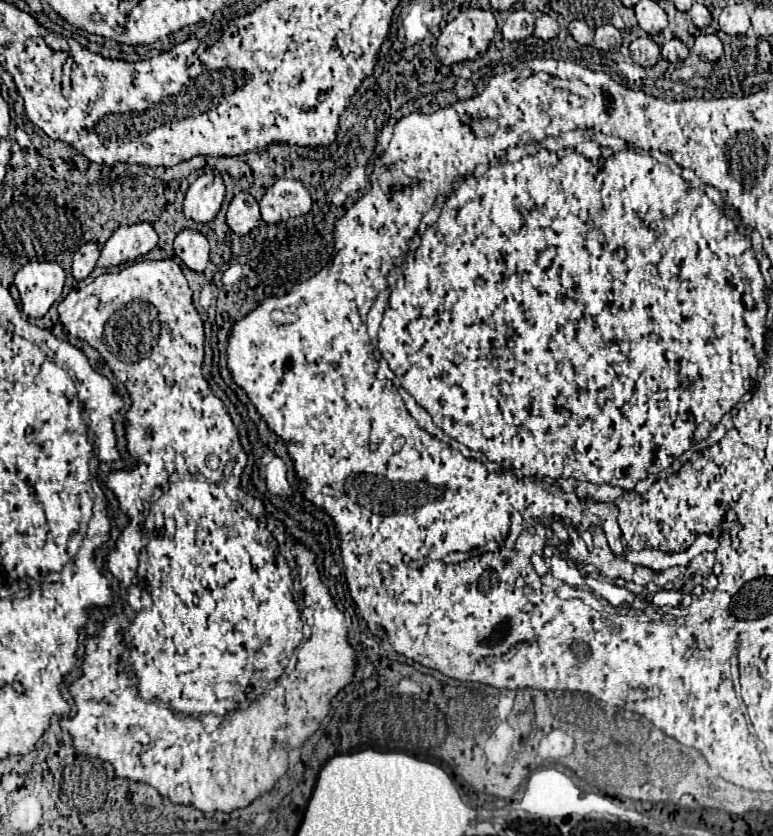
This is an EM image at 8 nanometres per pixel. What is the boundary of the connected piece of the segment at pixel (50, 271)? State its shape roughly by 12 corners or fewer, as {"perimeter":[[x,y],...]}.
{"perimeter":[[30,261],[16,273],[22,311],[44,317],[62,295],[58,263]]}

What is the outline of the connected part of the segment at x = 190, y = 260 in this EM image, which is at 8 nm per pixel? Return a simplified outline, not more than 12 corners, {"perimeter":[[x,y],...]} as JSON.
{"perimeter":[[196,229],[174,239],[174,253],[192,271],[208,263],[208,239]]}

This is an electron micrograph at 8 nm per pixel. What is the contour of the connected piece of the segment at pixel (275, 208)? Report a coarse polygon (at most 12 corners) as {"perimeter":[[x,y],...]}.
{"perimeter":[[278,179],[260,201],[262,219],[306,215],[310,191],[298,179]]}

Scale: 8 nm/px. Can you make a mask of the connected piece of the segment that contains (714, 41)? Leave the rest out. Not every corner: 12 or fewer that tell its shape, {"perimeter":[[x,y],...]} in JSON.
{"perimeter":[[700,35],[694,53],[704,61],[722,57],[718,35]]}

